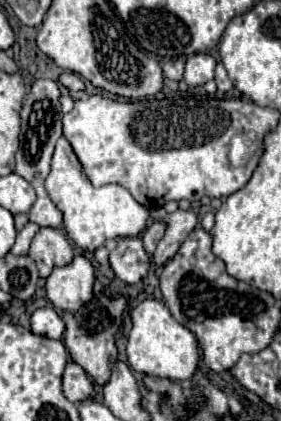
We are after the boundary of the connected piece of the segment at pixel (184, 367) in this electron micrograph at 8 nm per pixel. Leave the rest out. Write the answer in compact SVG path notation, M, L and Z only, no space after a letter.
M146 299L130 311L130 317L132 317L132 331L128 335L126 355L132 369L144 375L166 377L172 381L188 381L194 377L200 361L196 337L170 315L164 303L156 299Z

